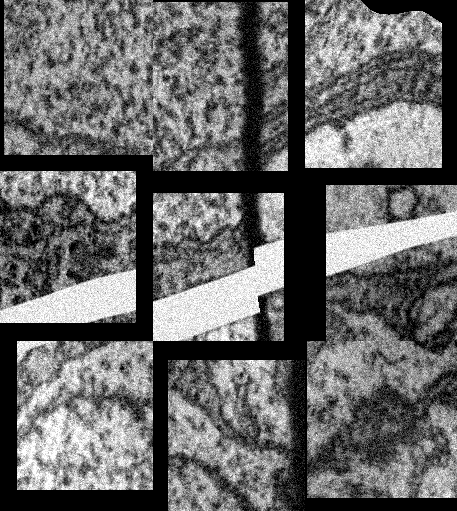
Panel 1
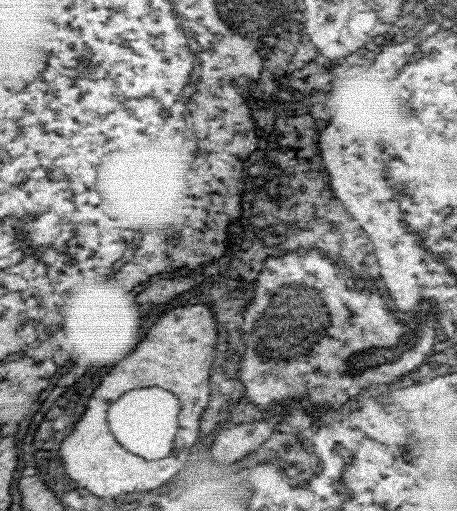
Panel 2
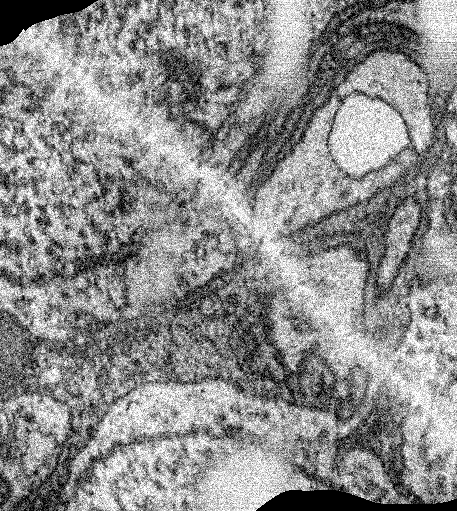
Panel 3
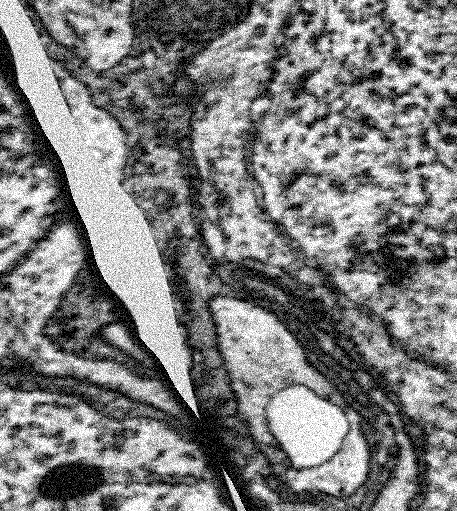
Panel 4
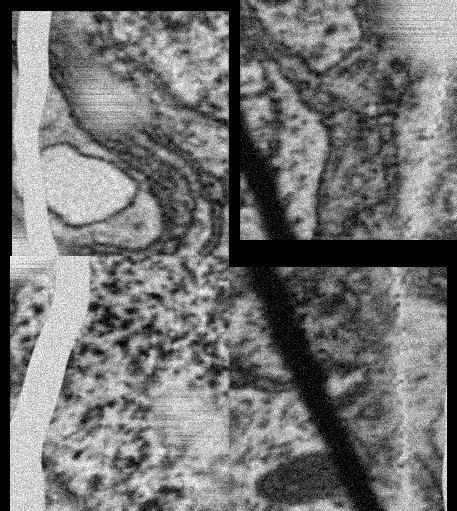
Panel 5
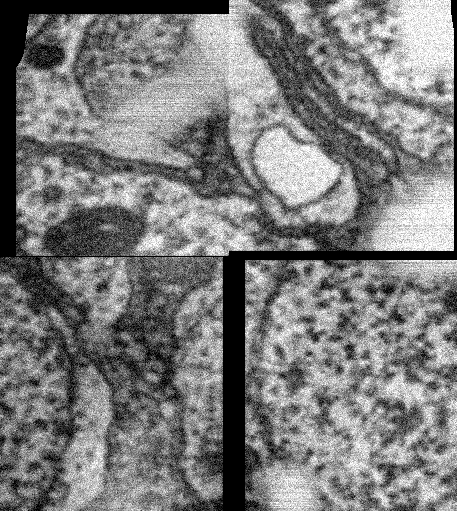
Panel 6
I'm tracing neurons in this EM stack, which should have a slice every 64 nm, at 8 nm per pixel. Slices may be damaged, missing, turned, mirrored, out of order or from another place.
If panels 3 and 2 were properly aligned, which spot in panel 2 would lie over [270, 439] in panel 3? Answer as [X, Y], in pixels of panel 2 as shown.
[410, 249]

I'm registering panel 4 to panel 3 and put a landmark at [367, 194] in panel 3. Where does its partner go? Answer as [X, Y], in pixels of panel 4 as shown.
[252, 413]

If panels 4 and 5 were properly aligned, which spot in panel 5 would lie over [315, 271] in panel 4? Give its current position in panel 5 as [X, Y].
[102, 21]

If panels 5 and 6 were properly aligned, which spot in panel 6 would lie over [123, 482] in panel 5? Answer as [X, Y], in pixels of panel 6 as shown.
[365, 485]

